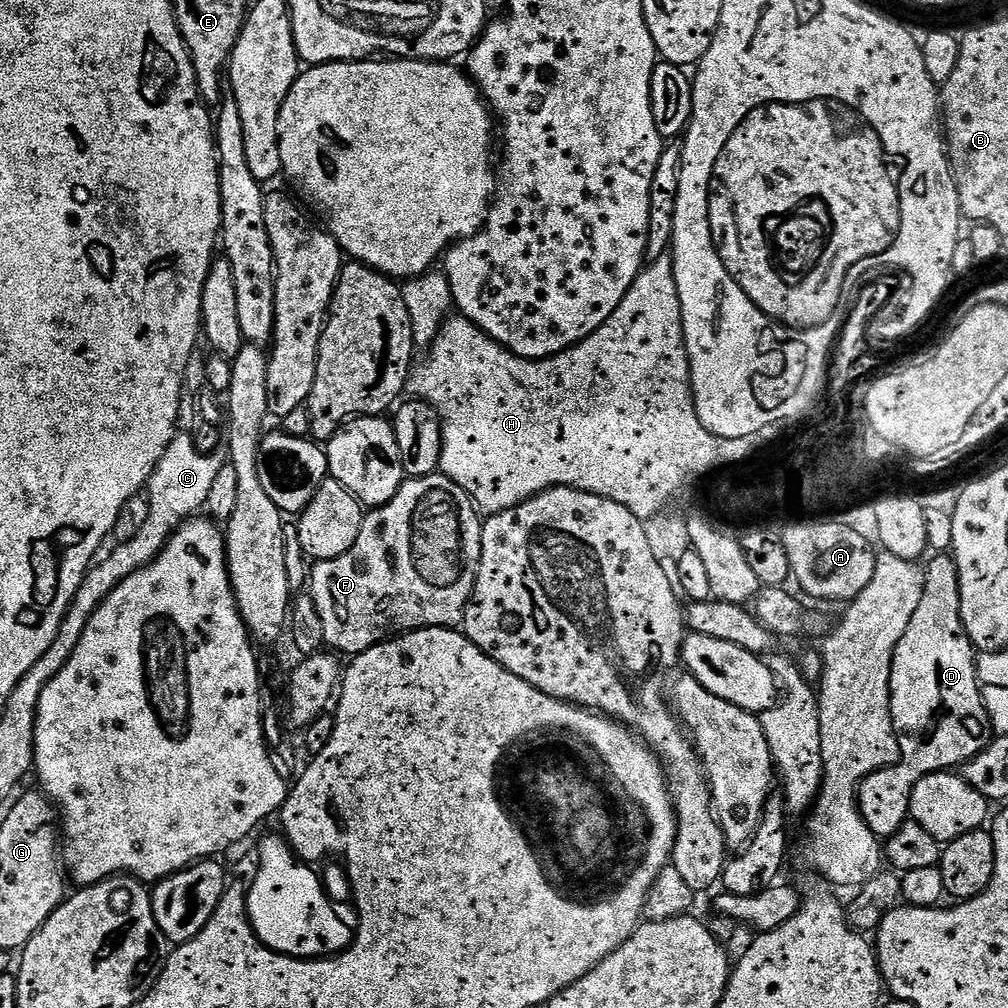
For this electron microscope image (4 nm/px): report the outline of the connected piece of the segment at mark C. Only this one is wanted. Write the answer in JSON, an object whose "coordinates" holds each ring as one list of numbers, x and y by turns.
{"coordinates":[[178,434,170,442,166,454,158,462,154,474,148,479,146,485,146,495,149,500,149,510,146,519,140,529,125,544,117,543,112,549,113,552,108,557,93,563,89,568,87,576,84,577,88,586,96,580,100,572,106,570,106,576,112,578,114,574,122,572,122,578,106,590,107,596,115,590,130,574,134,574,140,568,145,568,150,561,155,560,157,554,168,545,168,540,172,537,177,528,185,520,193,519,196,512,203,509,207,499,214,487,214,478,226,464,225,457,220,454,204,455,196,449,195,442,191,435]]}

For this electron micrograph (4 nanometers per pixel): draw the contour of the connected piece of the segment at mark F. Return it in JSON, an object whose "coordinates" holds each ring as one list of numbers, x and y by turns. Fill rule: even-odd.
{"coordinates":[[414,476,405,479,404,485,398,490,398,494,394,494,394,498,390,498,390,502,380,508,371,509,365,515,362,530,358,530,358,542,354,542,354,546,350,546,346,554,311,565,310,595,322,617,322,627,326,630,324,642,329,649,351,658,370,650,375,644,382,644,385,640,405,632,415,632,417,628,457,627,457,617,455,620,452,616,439,616,440,607,445,604,448,608,467,609,480,574,470,574,468,580,462,580,462,574,480,572,480,568,456,568,456,560,460,560,460,556,454,556,454,582,446,586,432,584,418,570,414,542,416,538,412,536,412,530,416,528,416,514,424,506,422,502,426,502,434,492,444,492,450,498,450,502,438,504,436,508,438,518,440,512,446,512,446,522,450,524,450,506,452,502,456,502,456,508,460,512,460,516,456,518,456,530,460,530,460,526,466,526,466,522,482,522,481,513,466,494,466,490,462,490,462,486,455,484,448,476]]}

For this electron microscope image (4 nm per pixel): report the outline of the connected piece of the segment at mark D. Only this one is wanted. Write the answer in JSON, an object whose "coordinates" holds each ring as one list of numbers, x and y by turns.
{"coordinates":[[951,555,936,556,923,569,924,589,922,602,902,634,902,642,894,650,890,690,892,691,892,723,897,726,912,724,912,736,904,736,900,741,900,763,892,768,883,768,870,774,856,791,856,801,860,807,866,826,881,838,898,834,898,830,908,821,910,794,922,777,932,772,942,772,963,766,978,755,994,739,992,723,986,714,982,685,976,679,977,649,972,646,972,639,964,628,960,617,960,575,958,566]]}

